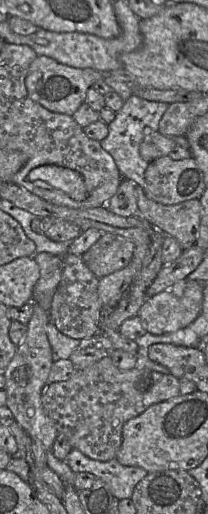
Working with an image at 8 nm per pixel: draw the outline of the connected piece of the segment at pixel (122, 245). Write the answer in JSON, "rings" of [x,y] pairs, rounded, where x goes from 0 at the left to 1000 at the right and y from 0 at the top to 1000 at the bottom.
{"rings":[[[495,453],[486,463],[389,500],[447,533],[486,543],[625,514],[649,477],[620,465]]]}

